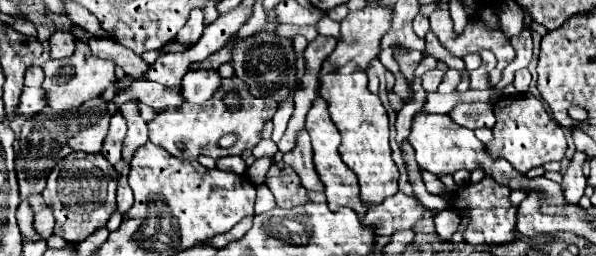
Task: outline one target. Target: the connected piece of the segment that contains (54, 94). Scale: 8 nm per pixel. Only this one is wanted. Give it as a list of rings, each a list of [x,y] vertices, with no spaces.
[[[75,41],[75,53],[61,59],[61,61],[53,61],[49,59],[43,69],[45,69],[45,83],[43,89],[47,89],[47,99],[49,99],[49,107],[55,111],[67,111],[71,107],[77,107],[93,97],[97,97],[99,93],[103,93],[109,85],[113,85],[117,81],[115,77],[115,63],[101,59],[101,57],[77,57],[77,51],[83,49],[85,43],[83,41]]]

